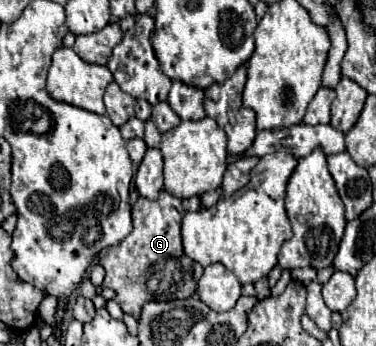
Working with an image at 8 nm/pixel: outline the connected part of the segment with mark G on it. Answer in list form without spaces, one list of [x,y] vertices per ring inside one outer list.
[[[162,190],[156,200],[138,198],[132,206],[134,230],[118,246],[110,246],[98,254],[98,264],[106,270],[102,286],[116,292],[114,300],[126,314],[138,318],[142,302],[146,300],[188,298],[194,294],[194,262],[184,256],[180,240],[180,220],[184,212],[182,200],[166,190]]]

